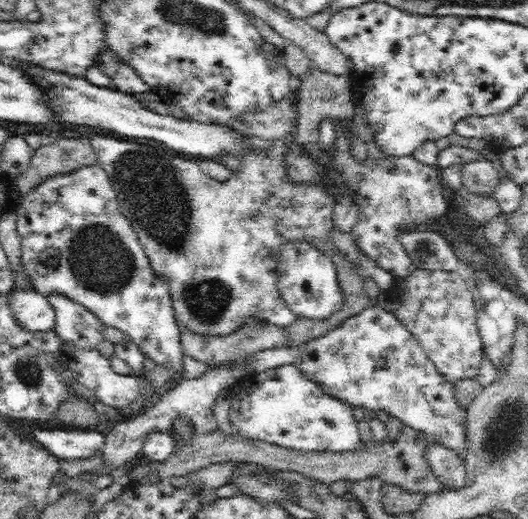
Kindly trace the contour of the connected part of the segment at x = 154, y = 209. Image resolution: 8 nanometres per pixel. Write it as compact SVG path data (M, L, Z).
M287 134L281 139L275 141L267 141L263 138L253 136L249 141L248 152L245 152L245 157L240 159L241 171L232 173L230 179L222 183L215 179L208 177L203 173L197 159L183 159L179 157L179 153L171 151L170 149L163 149L161 145L141 145L141 143L133 143L133 141L124 141L123 139L115 139L115 137L103 137L103 135L93 135L90 143L92 148L98 157L98 165L107 173L107 176L111 180L113 189L116 190L116 194L120 203L120 210L123 215L127 217L127 220L131 222L133 229L138 235L138 240L141 242L147 257L150 259L154 272L166 280L169 284L173 309L175 311L177 325L180 329L186 329L193 333L200 333L201 335L227 335L236 332L241 328L245 321L249 321L247 318L263 318L265 321L269 321L276 326L284 328L290 326L295 321L301 321L289 306L282 299L279 293L277 285L278 265L280 260L280 249L286 241L299 240L307 241L313 244L321 252L332 257L331 250L334 249L330 235L333 231L333 207L335 207L335 196L327 193L327 190L321 185L297 185L290 181L287 174L285 153L287 153L287 147L289 143L294 142L294 135Z

